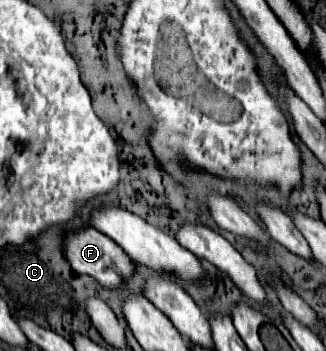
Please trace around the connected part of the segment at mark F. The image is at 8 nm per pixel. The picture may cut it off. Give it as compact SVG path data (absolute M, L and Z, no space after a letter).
M94 228L70 230L68 236L64 236L64 258L70 262L74 272L88 274L108 288L118 288L122 278L126 278L134 270L130 256L114 240L110 240L108 236L104 236L102 232Z

